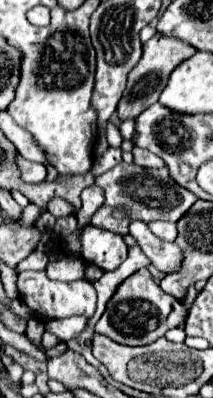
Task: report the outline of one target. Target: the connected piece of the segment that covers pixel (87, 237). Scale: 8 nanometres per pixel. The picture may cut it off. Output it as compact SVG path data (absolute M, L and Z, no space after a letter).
M89 225L83 229L81 243L85 261L101 269L117 269L125 261L127 245L117 233L109 233L105 229Z

